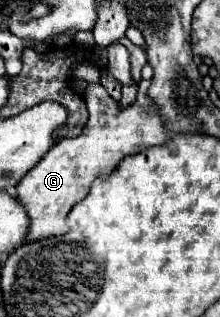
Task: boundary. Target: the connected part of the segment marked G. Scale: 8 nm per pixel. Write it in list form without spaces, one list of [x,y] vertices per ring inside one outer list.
[[[148,80],[138,82],[138,98],[124,110],[118,110],[118,102],[100,84],[88,84],[84,100],[88,104],[90,120],[78,138],[66,138],[54,144],[48,154],[20,180],[16,186],[16,198],[24,204],[30,226],[24,242],[36,242],[50,236],[62,236],[68,232],[66,216],[74,204],[78,204],[86,194],[96,176],[108,174],[114,166],[128,154],[138,154],[144,148],[160,146],[170,140],[156,106],[148,98]]]

